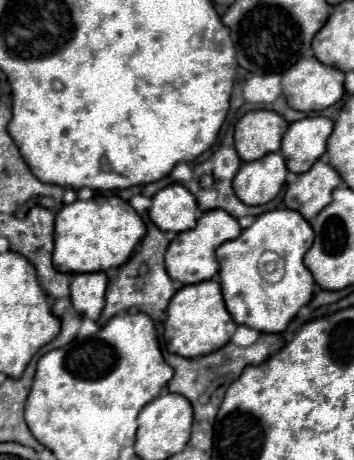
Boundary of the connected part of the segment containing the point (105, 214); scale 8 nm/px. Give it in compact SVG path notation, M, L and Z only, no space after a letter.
M93 196L91 200L75 200L73 204L65 204L55 216L53 266L59 272L79 274L79 272L105 272L109 268L123 266L133 254L135 246L145 236L145 224L139 214L131 208L129 202L119 196Z

